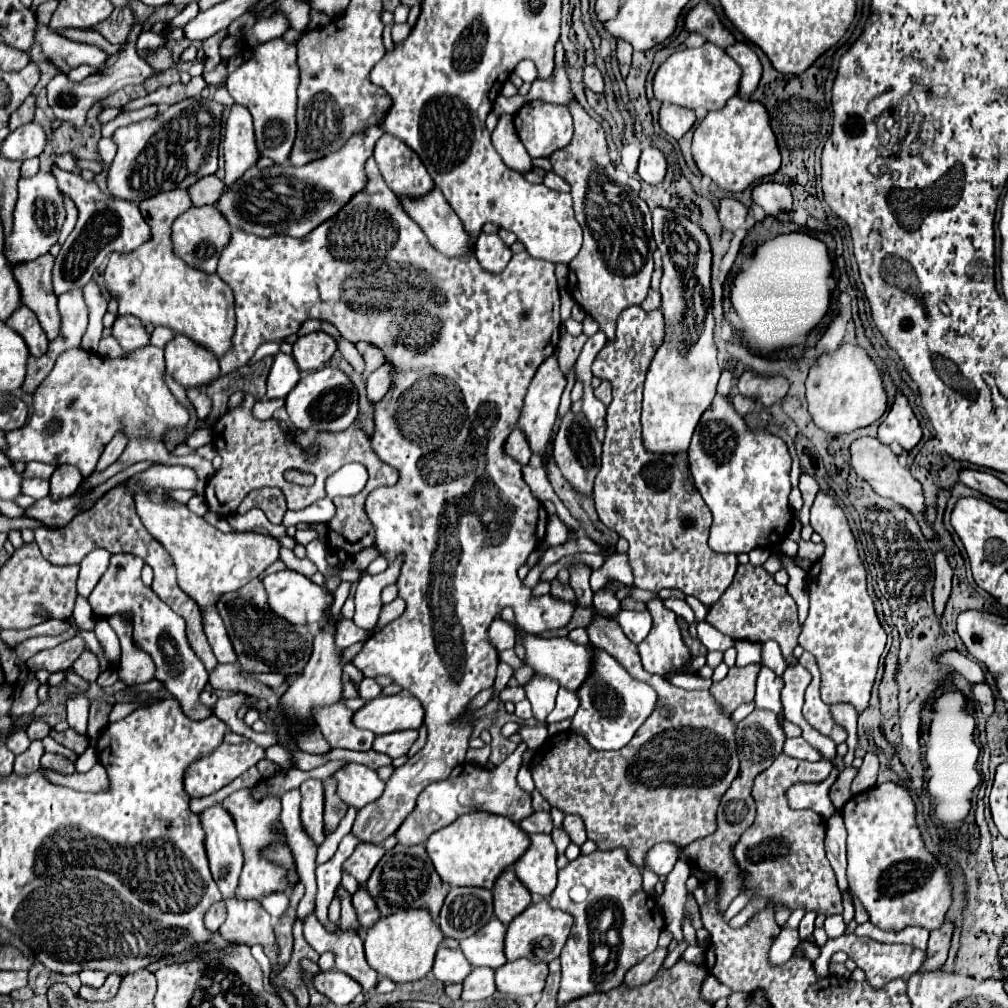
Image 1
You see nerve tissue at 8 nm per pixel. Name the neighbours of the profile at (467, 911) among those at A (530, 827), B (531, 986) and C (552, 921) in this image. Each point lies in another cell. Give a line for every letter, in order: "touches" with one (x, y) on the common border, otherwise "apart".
A: apart
B: apart
C: apart

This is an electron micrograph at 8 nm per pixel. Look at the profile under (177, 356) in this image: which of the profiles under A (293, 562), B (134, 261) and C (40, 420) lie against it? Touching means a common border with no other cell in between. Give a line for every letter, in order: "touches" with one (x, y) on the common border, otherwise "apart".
A: apart
B: touches (198, 343)
C: touches (164, 359)

